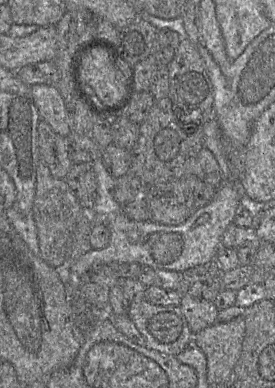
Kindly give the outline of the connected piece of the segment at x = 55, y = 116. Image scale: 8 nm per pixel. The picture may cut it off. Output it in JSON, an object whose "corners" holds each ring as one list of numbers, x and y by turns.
{"corners":[[34,84,30,86,30,91,41,120,46,121,59,135,69,136,72,131,66,112,66,101,57,87]]}

